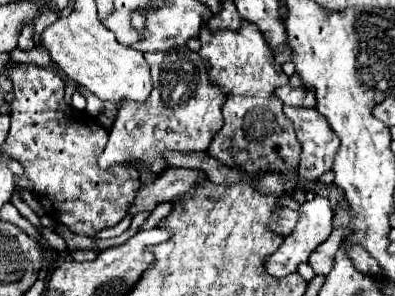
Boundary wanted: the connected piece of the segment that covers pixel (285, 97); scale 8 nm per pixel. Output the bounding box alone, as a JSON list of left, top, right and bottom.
[276,74,316,108]

